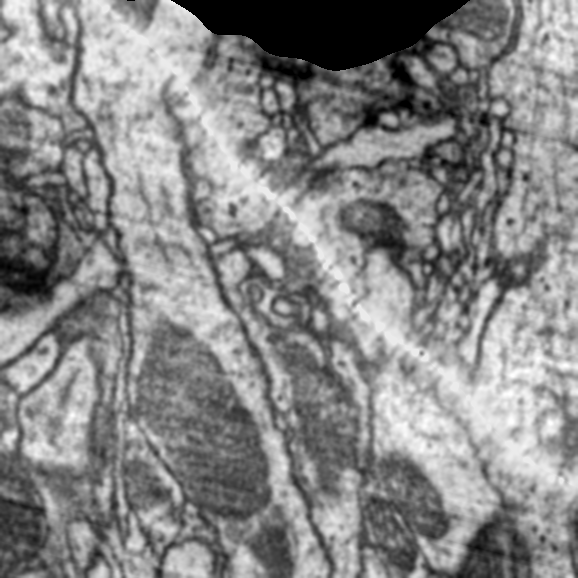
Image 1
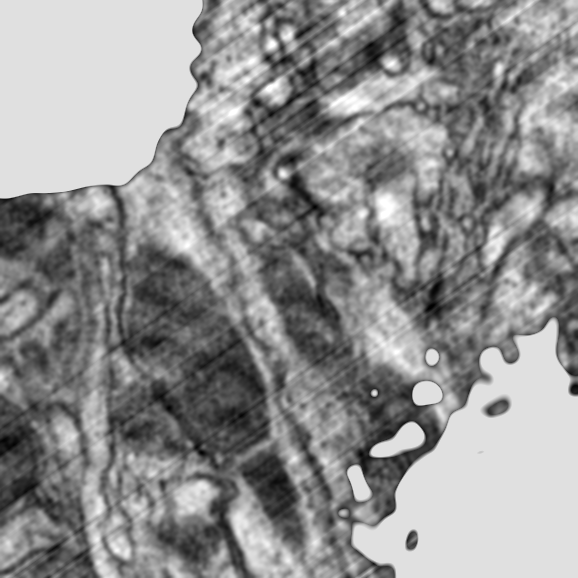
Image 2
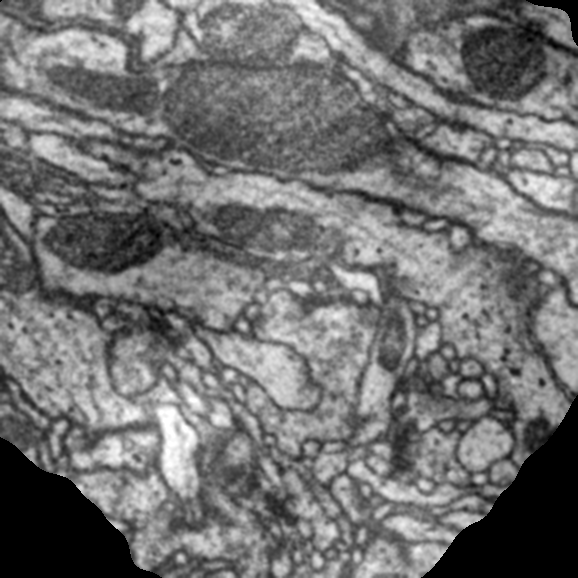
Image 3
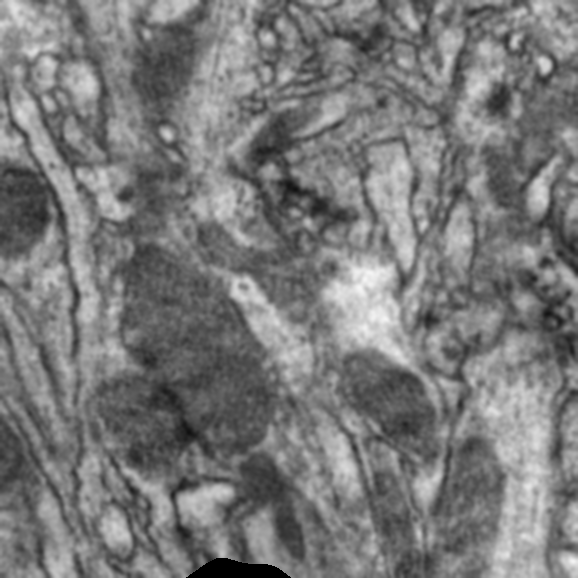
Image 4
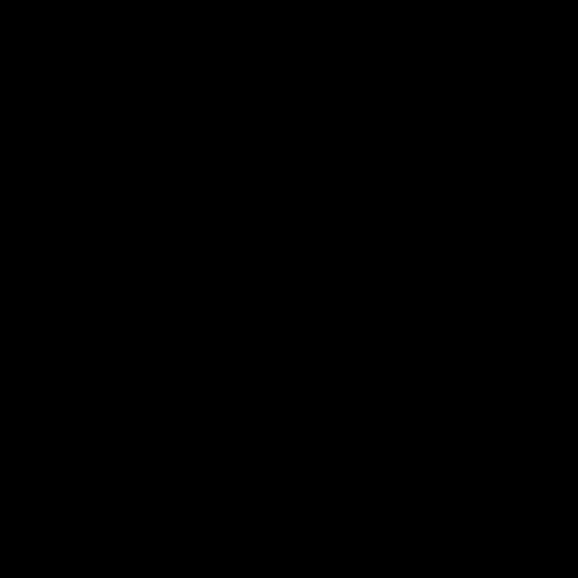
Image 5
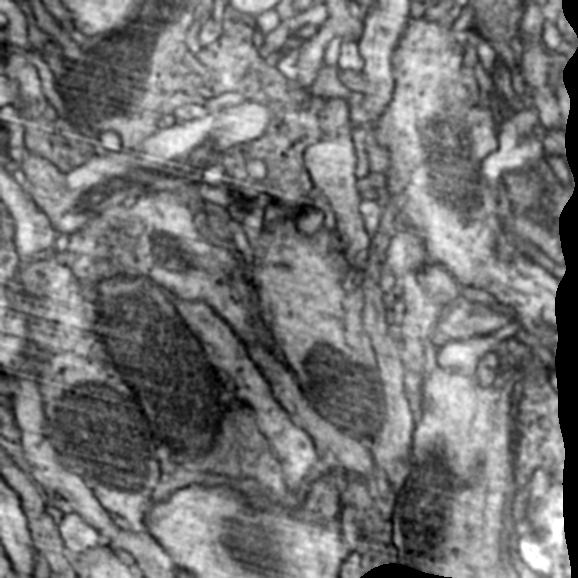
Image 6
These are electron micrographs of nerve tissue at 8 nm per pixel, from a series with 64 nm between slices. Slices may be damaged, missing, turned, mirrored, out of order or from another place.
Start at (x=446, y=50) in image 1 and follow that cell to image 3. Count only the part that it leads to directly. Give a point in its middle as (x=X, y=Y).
(x=405, y=528)

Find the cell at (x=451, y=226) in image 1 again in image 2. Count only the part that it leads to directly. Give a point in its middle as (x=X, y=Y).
(x=465, y=198)

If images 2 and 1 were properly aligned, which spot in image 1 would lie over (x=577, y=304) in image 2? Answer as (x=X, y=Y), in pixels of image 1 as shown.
(x=566, y=364)

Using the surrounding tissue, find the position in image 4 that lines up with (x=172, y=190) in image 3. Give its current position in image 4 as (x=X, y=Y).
(x=315, y=386)

